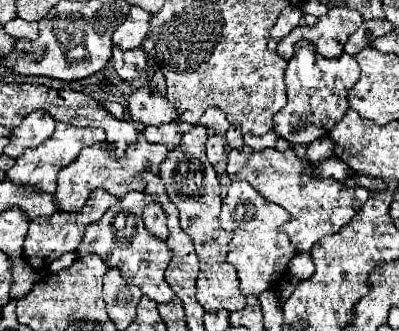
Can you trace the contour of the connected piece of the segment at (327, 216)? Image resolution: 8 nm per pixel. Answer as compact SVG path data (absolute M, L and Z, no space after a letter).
M233 149L227 159L227 173L233 181L251 183L267 201L281 205L291 213L291 221L285 223L281 231L289 235L297 251L309 251L321 237L339 233L339 229L347 225L369 199L365 187L347 189L337 179L315 179L313 163L299 159L293 149Z

